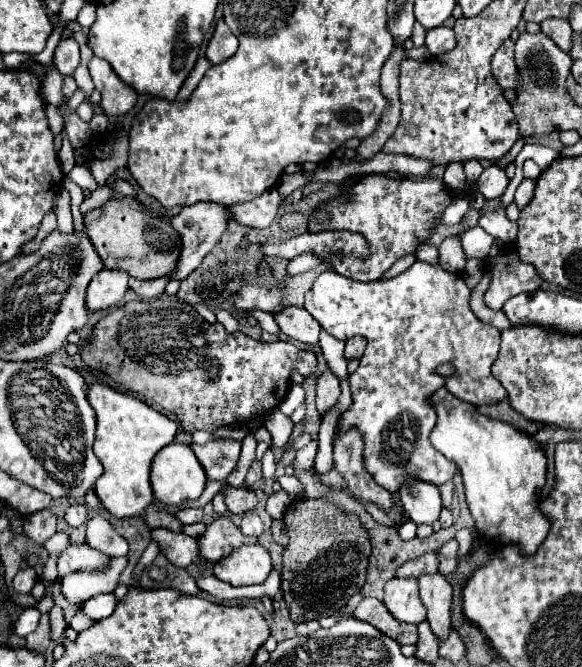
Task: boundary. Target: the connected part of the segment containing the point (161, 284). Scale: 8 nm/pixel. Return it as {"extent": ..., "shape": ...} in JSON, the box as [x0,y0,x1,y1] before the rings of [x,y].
{"extent":[130,277,170,299],"shape":[[[170,277],[164,279],[152,279],[152,281],[140,281],[140,279],[130,279],[130,289],[140,297],[140,299],[156,299],[164,293],[166,283],[170,281]]]}

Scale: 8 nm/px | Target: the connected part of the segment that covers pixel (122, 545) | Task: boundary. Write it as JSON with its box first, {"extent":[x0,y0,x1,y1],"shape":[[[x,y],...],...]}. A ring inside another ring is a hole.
{"extent":[86,515,128,557],"shape":[[[96,515],[88,521],[86,541],[90,547],[102,551],[108,557],[126,557],[128,555],[128,541],[124,537],[120,537],[112,529],[112,525],[100,515]]]}

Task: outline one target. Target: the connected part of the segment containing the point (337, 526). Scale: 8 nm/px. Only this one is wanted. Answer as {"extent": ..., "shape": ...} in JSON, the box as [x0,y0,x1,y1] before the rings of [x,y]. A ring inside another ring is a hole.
{"extent":[282,497,372,623],"shape":[[[320,497],[292,501],[284,515],[284,525],[290,543],[284,549],[282,595],[288,603],[292,621],[302,623],[340,613],[348,599],[362,591],[366,583],[368,557],[372,553],[366,527],[360,523],[356,513],[348,513],[340,505]]]}

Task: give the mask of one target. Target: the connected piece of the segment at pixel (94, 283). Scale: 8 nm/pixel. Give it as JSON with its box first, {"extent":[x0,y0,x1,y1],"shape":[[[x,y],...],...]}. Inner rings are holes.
{"extent":[86,269,130,311],"shape":[[[102,269],[88,285],[86,293],[88,309],[98,311],[98,309],[116,307],[128,289],[128,279],[130,275],[126,275],[124,271]]]}

